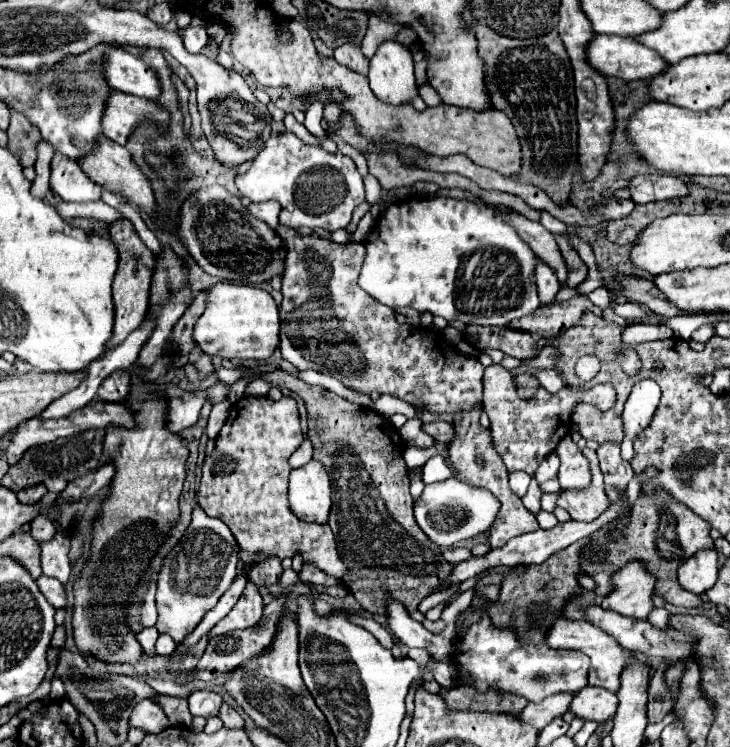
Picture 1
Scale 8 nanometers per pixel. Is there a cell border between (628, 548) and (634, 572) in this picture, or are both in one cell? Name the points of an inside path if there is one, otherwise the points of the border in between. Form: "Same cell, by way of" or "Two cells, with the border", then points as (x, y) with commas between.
Two cells, with the border (615, 574), (624, 569), (624, 566), (627, 566), (631, 561), (638, 561), (644, 564), (647, 567), (647, 571), (650, 571), (650, 574), (654, 576)

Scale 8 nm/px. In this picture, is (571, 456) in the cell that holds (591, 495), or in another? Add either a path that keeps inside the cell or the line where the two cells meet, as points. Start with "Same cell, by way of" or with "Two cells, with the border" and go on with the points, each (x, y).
Two cells, with the border (562, 490), (582, 489), (589, 486), (591, 472), (589, 462), (582, 451)

